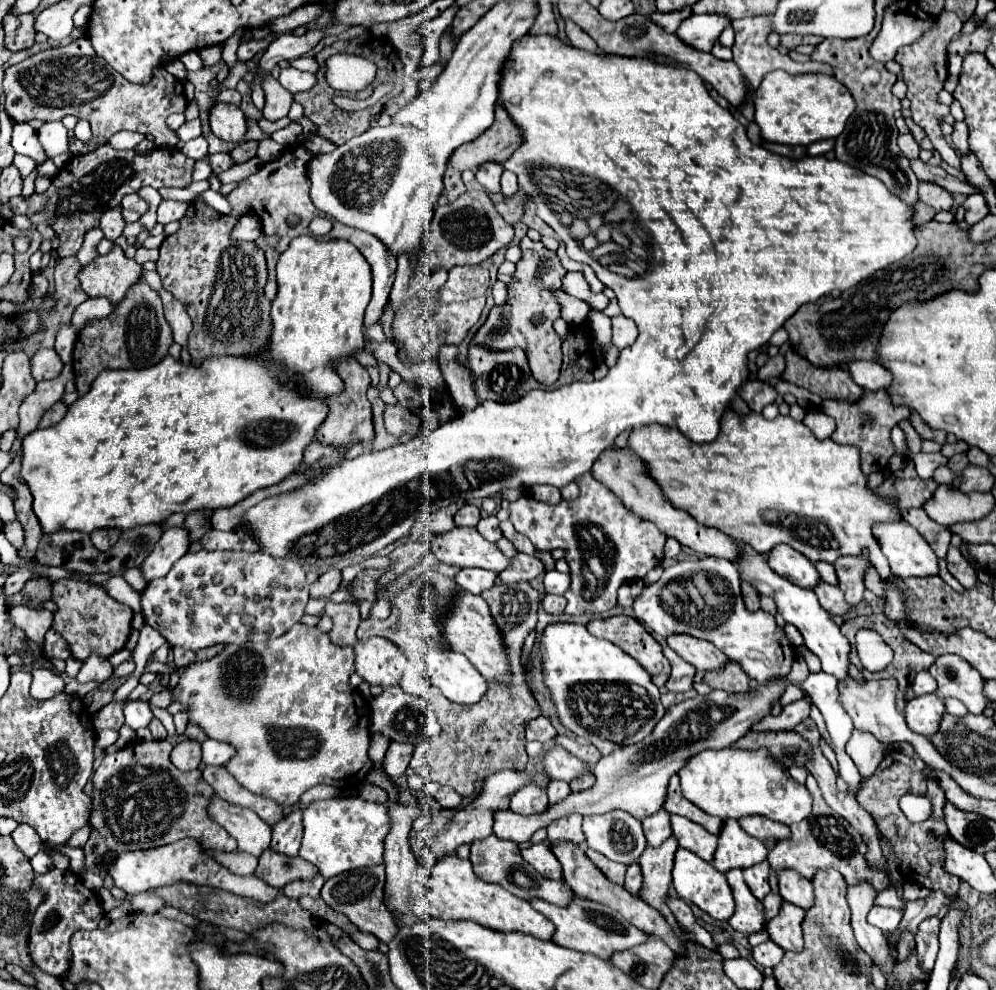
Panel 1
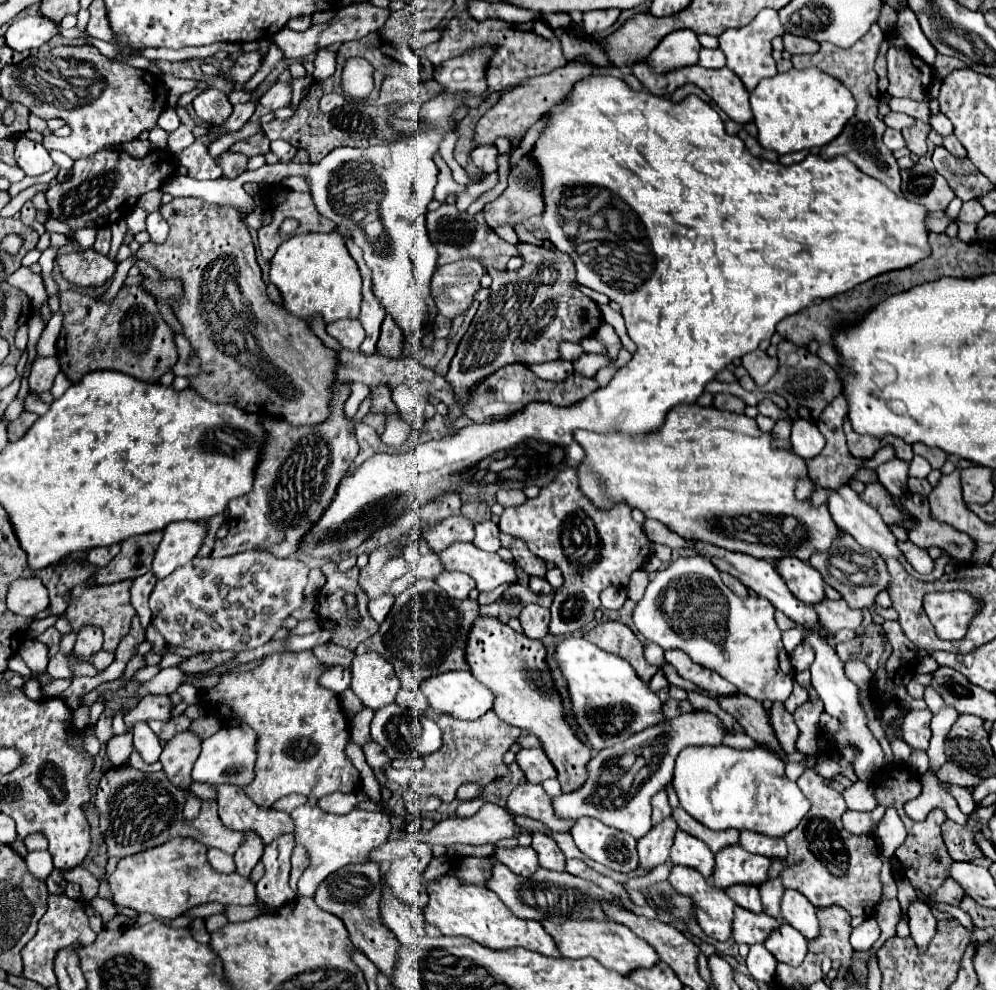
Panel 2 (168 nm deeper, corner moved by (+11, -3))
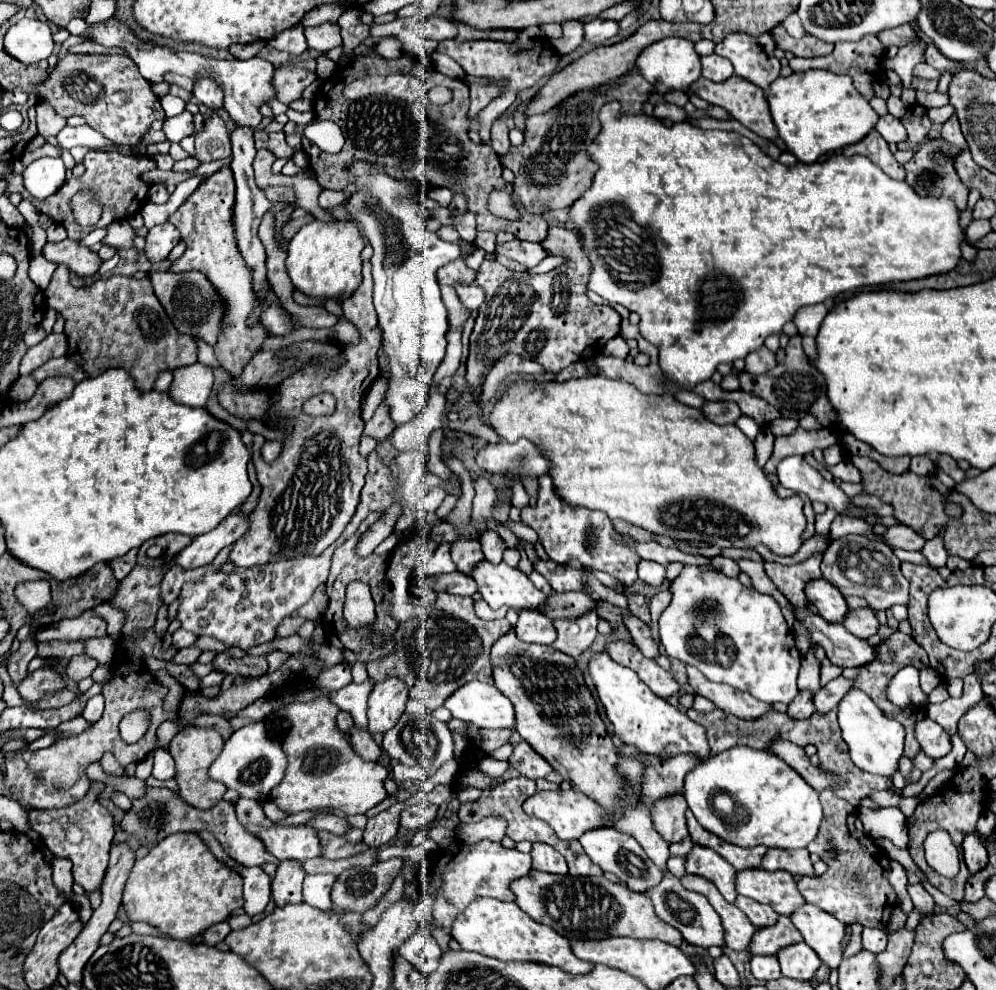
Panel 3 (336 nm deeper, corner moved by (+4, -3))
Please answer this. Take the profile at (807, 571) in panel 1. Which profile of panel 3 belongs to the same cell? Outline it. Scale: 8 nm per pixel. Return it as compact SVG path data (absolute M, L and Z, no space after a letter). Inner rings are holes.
M812 580L806 586L806 598L816 612L830 624L842 624L848 616L848 604L844 596L826 580Z

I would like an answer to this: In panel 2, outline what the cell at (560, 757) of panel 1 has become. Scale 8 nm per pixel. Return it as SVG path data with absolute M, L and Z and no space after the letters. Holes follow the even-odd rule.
M521 750L517 752L517 764L525 772L531 784L541 784L547 778L557 778L557 770L545 756L545 750Z

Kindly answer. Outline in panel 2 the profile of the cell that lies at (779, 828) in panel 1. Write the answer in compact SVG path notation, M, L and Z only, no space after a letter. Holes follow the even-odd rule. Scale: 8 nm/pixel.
M741 830L739 832L739 844L749 850L751 854L761 854L767 858L785 858L787 856L787 844L783 838L771 838L767 834L759 834L753 830Z

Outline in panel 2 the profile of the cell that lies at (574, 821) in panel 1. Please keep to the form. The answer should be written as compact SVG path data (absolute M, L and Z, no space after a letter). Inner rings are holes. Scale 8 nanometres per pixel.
M533 834L533 850L539 856L539 864L547 870L565 870L565 854L557 846L557 842L547 834Z

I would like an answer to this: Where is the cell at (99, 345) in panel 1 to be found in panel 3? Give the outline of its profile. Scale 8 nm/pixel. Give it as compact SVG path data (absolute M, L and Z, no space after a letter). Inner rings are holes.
M60 264L46 290L46 304L66 320L64 334L68 336L68 358L82 364L90 376L100 376L108 368L124 368L134 378L136 388L148 392L160 370L174 370L198 362L196 340L176 332L154 296L148 278L134 280L126 276L110 276L92 286L74 288L70 284L68 266Z

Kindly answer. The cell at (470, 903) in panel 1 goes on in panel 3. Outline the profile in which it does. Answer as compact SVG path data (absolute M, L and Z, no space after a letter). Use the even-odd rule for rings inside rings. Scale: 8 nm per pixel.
M478 898L474 900L460 918L456 918L452 926L452 938L460 944L462 950L478 952L488 958L496 958L502 962L538 962L548 966L558 966L568 974L588 974L594 964L584 962L574 956L570 948L570 940L556 934L550 926L534 922L528 914L524 914L514 902L500 902L494 898Z

